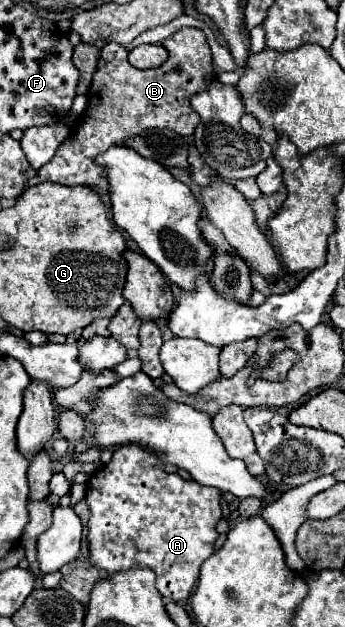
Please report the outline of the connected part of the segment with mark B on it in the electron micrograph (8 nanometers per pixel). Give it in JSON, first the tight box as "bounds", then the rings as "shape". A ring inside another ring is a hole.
{"bounds":[43,28,215,192],"shape":[[[181,28],[179,32],[175,32],[173,36],[169,36],[163,46],[169,50],[169,58],[155,70],[139,70],[134,68],[128,62],[127,48],[121,44],[109,44],[101,50],[99,62],[97,62],[97,72],[93,76],[91,82],[91,90],[89,90],[89,108],[79,116],[79,124],[73,126],[73,132],[69,134],[69,138],[75,140],[65,140],[58,147],[55,156],[43,166],[43,182],[57,182],[63,186],[97,186],[103,192],[109,192],[109,182],[107,182],[107,170],[103,166],[99,166],[95,162],[95,158],[99,154],[103,154],[105,150],[109,150],[111,146],[123,146],[125,140],[135,138],[137,134],[141,134],[147,128],[171,128],[181,136],[191,136],[193,130],[199,124],[199,114],[191,108],[189,98],[201,90],[207,90],[211,80],[215,78],[215,68],[213,68],[213,60],[211,60],[211,48],[205,40],[203,30],[199,28]]]}

